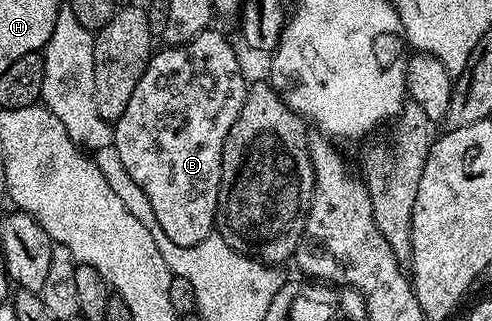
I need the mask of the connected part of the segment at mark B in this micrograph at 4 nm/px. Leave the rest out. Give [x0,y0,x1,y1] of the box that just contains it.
[114,30,250,246]

